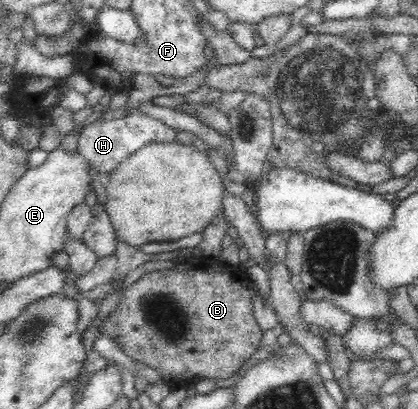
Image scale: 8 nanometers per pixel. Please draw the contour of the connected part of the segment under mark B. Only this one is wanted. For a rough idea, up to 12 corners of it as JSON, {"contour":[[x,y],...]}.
{"contour":[[205,255],[149,271],[103,318],[164,382],[259,348],[255,294]]}

